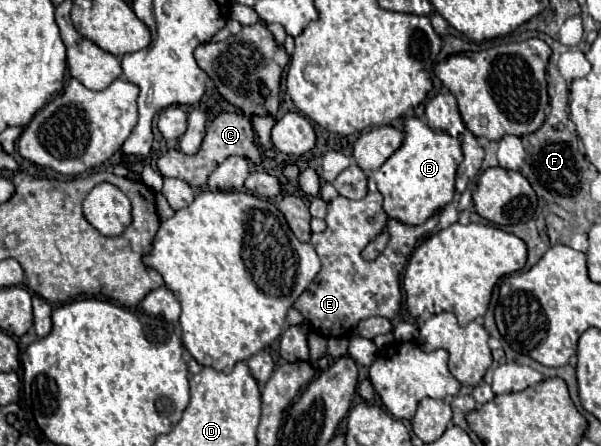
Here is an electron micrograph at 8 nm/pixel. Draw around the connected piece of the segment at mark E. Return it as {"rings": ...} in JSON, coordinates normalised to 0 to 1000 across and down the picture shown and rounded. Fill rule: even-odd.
{"rings":[[[612,430],[599,448],[579,448],[569,439],[556,444],[552,453],[546,453],[542,516],[532,525],[519,525],[516,538],[536,587],[536,601],[489,686],[519,726],[519,740],[536,753],[576,753],[596,717],[616,709],[656,713],[669,682],[666,614],[679,587],[679,574],[686,570],[696,534],[709,529],[712,516],[719,516],[725,502],[729,480],[722,480],[702,507],[676,507],[649,493],[636,471],[632,430]],[[639,498],[646,498],[649,516],[649,543],[642,561],[622,587],[602,583],[602,556],[612,547],[612,538],[632,525]]]}

